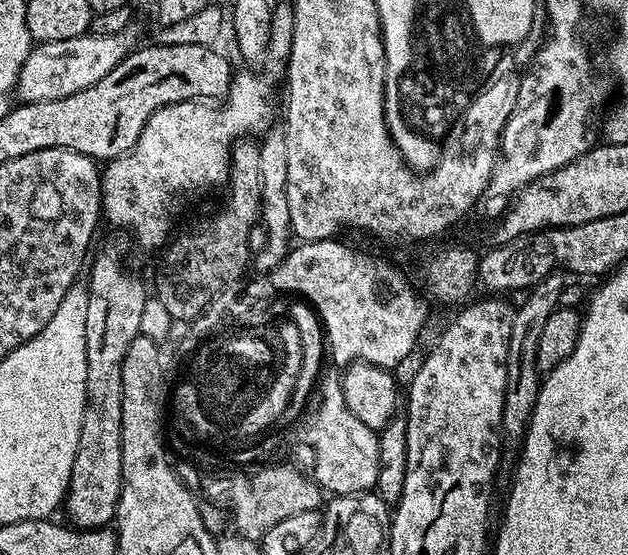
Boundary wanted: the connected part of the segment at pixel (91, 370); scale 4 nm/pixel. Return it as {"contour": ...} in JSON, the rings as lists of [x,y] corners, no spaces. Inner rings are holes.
{"contour":[[[100,252],[91,261],[92,273],[86,276],[86,410],[82,418],[82,438],[68,483],[66,509],[71,523],[80,530],[111,525],[124,485],[122,462],[122,364],[130,342],[141,335],[144,307],[150,292],[124,265],[116,252]]]}

